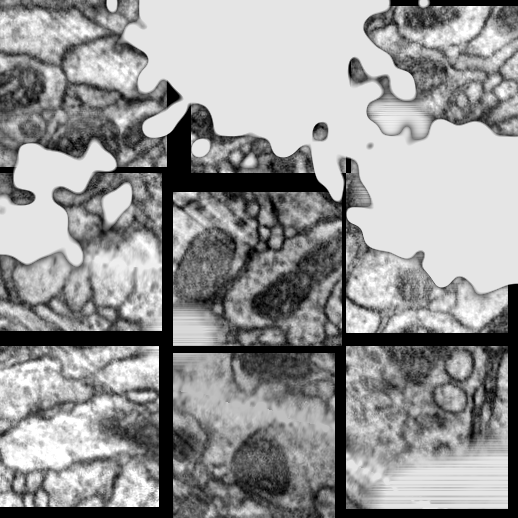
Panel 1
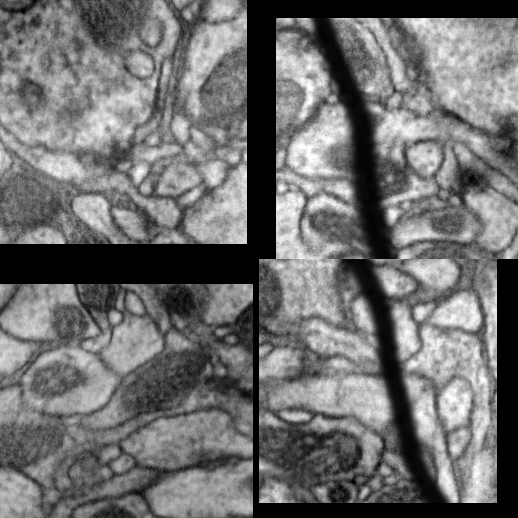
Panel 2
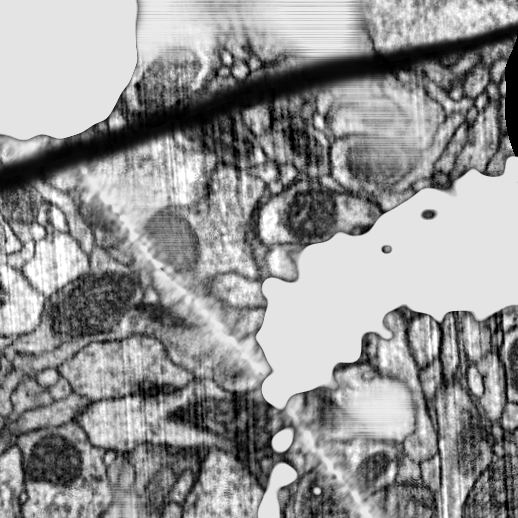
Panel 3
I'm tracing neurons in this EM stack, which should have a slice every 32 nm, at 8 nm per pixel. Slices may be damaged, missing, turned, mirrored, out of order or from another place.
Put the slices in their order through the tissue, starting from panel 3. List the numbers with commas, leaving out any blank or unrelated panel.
3, 2, 1

